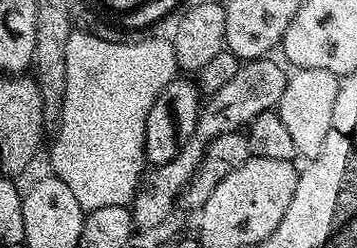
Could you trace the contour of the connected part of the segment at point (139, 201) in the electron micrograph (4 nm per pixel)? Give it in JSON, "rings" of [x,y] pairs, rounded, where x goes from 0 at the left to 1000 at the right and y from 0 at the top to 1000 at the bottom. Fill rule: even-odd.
{"rings":[[[754,226],[720,230],[714,246],[675,250],[661,302],[619,351],[616,363],[574,395],[563,427],[555,492],[538,544],[518,556],[501,597],[493,641],[482,657],[434,665],[387,734],[387,766],[375,774],[370,855],[375,899],[389,927],[431,923],[454,907],[476,875],[487,827],[501,823],[510,766],[543,714],[557,657],[571,641],[571,609],[616,544],[639,544],[686,524],[717,480],[717,464],[776,444],[784,383],[796,383],[804,282],[790,282]]]}

